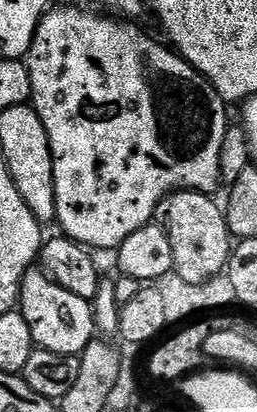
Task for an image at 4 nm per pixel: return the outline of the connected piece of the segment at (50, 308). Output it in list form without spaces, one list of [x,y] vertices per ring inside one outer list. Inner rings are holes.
[[[32,268],[25,272],[19,285],[17,309],[25,316],[25,324],[29,324],[29,332],[33,332],[38,349],[80,355],[96,337],[92,303],[61,288],[61,284],[53,281],[42,268]]]

